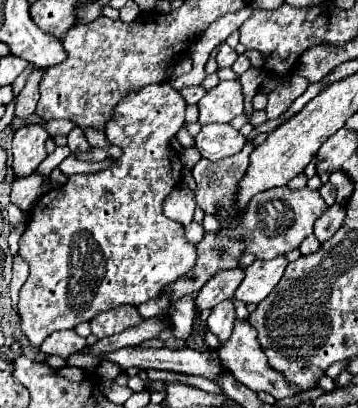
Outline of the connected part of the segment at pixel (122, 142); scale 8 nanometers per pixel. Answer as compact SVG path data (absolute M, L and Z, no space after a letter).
M159 82L159 84L149 84L143 86L139 90L131 90L123 100L119 100L119 104L113 108L113 116L107 120L103 132L107 140L117 140L117 146L123 148L123 154L105 170L97 172L97 174L73 174L69 176L69 182L59 188L59 190L51 190L47 194L43 194L39 198L39 202L33 206L31 210L31 220L29 226L25 230L25 234L21 236L21 246L19 246L19 254L27 260L29 264L29 276L23 284L23 288L19 290L19 302L17 302L17 314L19 314L19 324L23 334L29 338L29 342L33 346L41 346L41 342L51 336L57 330L73 330L77 324L81 322L91 322L97 314L107 312L111 308L123 306L123 304L131 304L131 306L139 306L151 298L157 298L163 290L163 286L167 286L169 282L177 280L179 276L187 274L193 264L195 264L195 246L191 242L187 242L185 234L183 234L183 226L175 220L169 220L163 214L163 202L165 198L171 194L173 188L177 188L181 184L181 174L183 174L183 166L179 160L179 154L171 148L171 138L179 132L179 128L185 124L185 100L179 96L179 92L169 84L169 82Z

